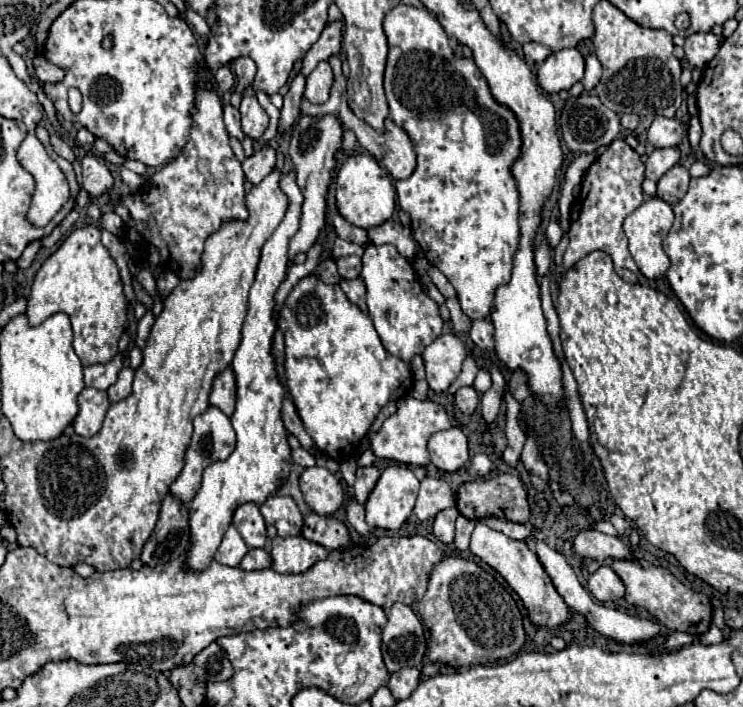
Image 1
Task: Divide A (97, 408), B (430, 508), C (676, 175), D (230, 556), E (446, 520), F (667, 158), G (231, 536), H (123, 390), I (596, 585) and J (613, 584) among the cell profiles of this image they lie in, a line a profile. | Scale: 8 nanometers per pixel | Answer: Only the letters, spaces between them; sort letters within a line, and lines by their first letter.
A
B
C
D G
E
F
H
I J

